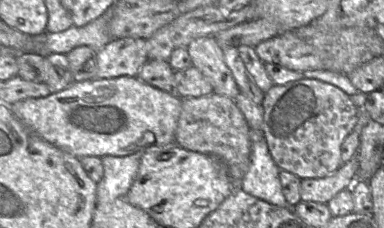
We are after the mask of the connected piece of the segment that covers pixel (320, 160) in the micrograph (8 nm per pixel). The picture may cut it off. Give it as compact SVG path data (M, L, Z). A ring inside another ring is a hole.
M302 78L285 85L274 85L264 93L262 103L263 134L269 153L280 170L286 170L298 178L324 178L341 166L341 146L358 122L358 109L340 88L316 79Z

